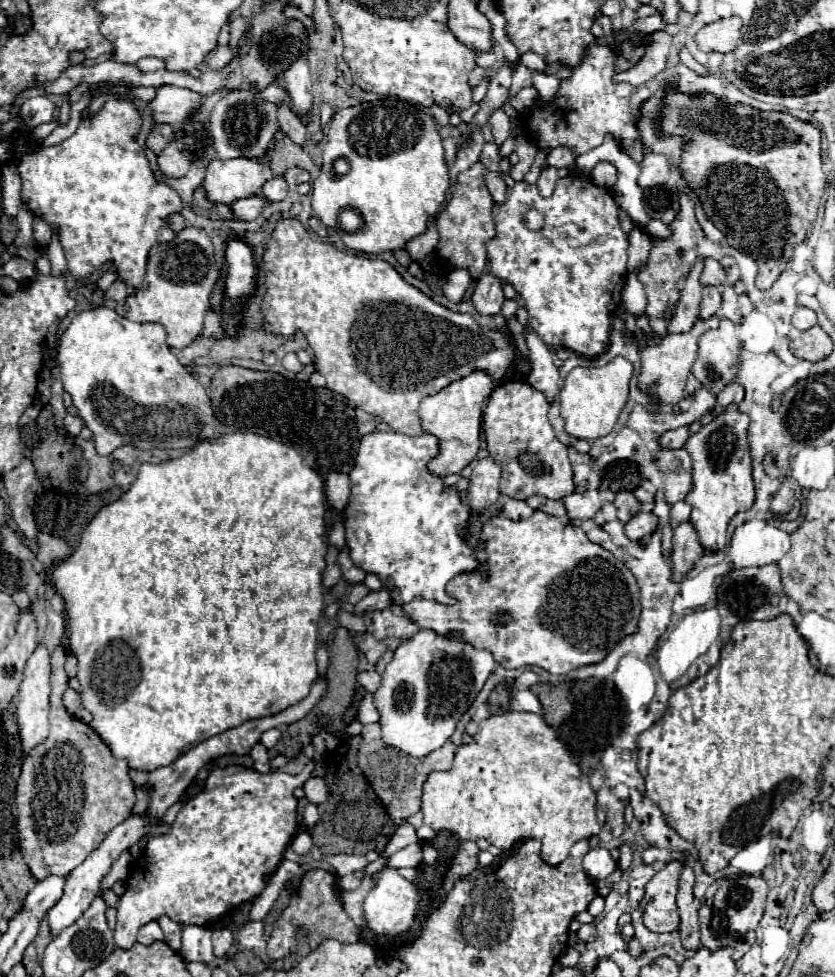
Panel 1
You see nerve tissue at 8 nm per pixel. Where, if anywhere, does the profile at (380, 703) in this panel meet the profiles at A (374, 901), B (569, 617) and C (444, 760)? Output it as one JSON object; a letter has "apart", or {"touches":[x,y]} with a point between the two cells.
{"A":"apart","B":{"touches":[463,642]},"C":{"touches":[403,751]}}

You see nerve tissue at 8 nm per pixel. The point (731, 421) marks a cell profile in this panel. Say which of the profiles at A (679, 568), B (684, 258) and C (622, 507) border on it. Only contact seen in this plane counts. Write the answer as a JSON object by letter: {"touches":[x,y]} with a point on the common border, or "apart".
{"A":{"touches":[697,534]},"B":"apart","C":"apart"}

